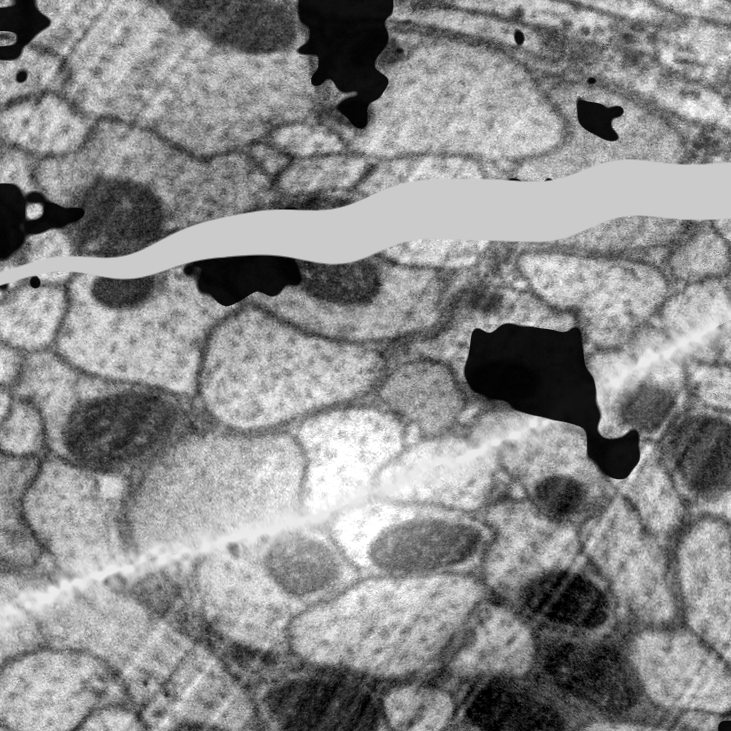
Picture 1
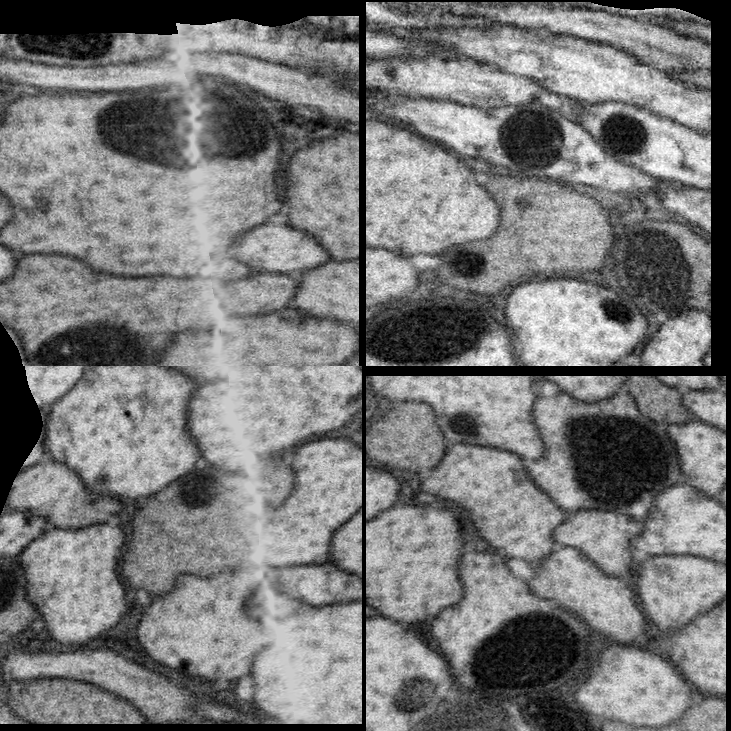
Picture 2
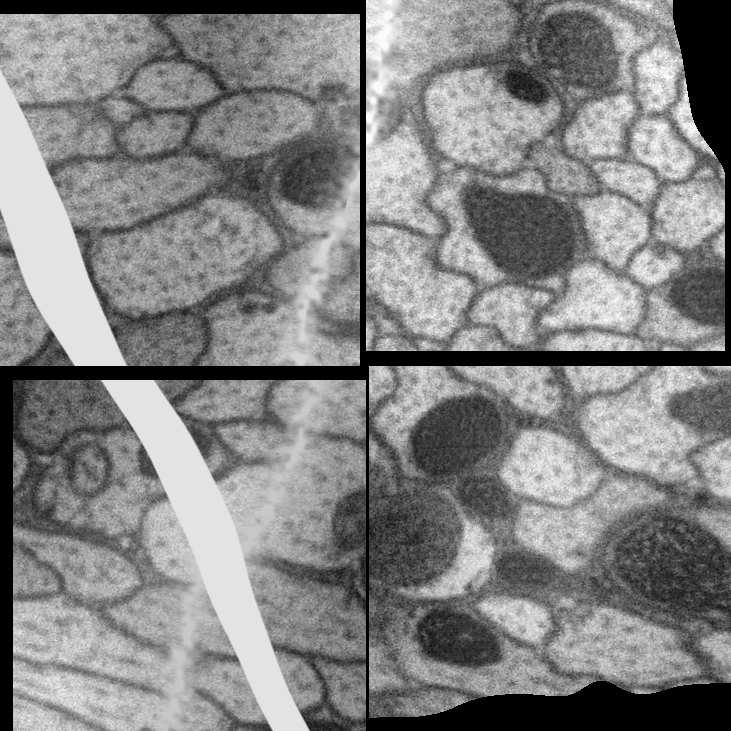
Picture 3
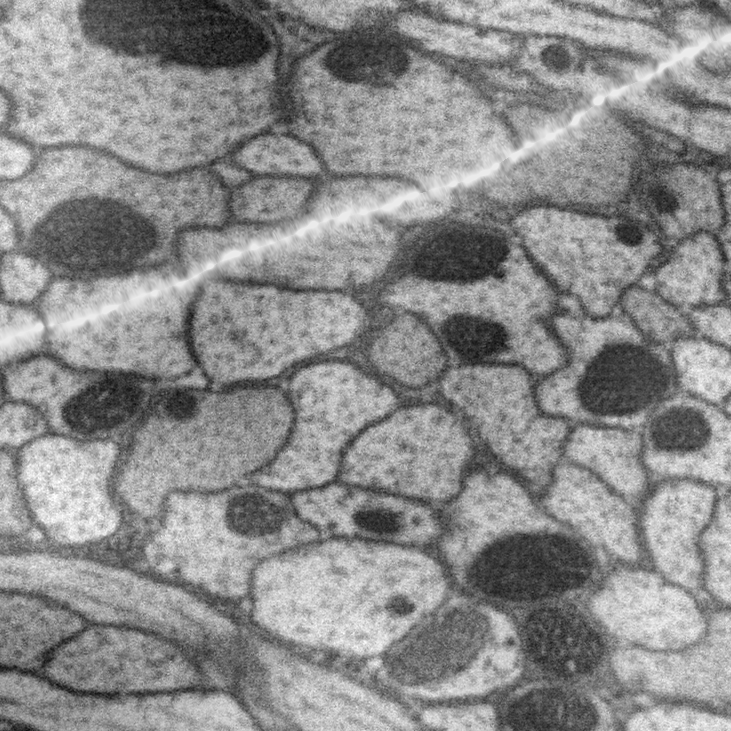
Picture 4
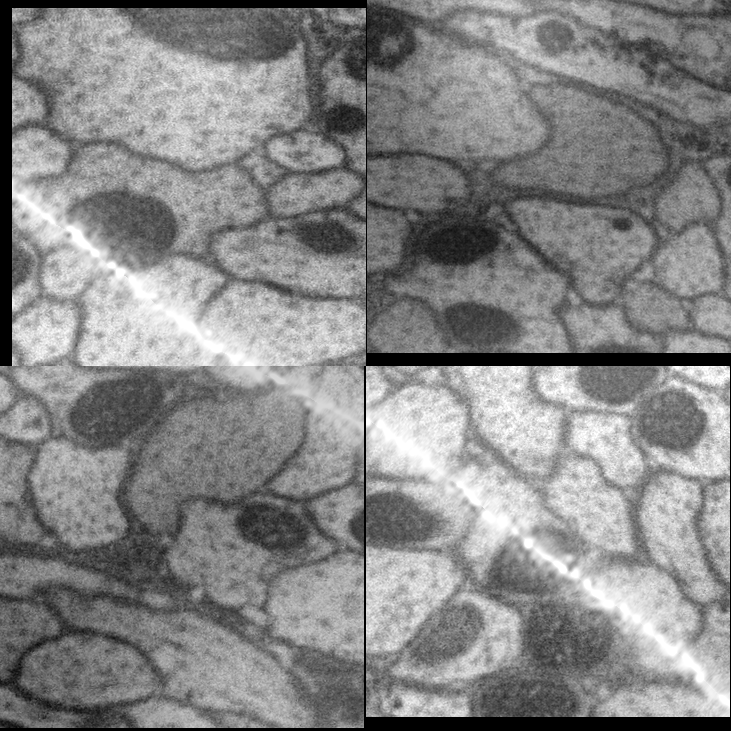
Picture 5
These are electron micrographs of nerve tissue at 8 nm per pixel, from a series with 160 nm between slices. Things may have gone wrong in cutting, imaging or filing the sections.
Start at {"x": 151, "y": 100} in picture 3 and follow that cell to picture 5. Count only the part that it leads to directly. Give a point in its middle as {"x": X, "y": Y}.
{"x": 307, "y": 153}

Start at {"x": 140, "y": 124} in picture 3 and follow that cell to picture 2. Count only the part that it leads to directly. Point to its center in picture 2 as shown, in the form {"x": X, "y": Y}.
{"x": 263, "y": 293}

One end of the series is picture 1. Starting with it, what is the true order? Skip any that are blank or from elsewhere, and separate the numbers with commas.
1, 5, 4, 2, 3

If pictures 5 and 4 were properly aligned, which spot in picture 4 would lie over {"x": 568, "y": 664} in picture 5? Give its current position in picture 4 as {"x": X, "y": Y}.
{"x": 570, "y": 669}

